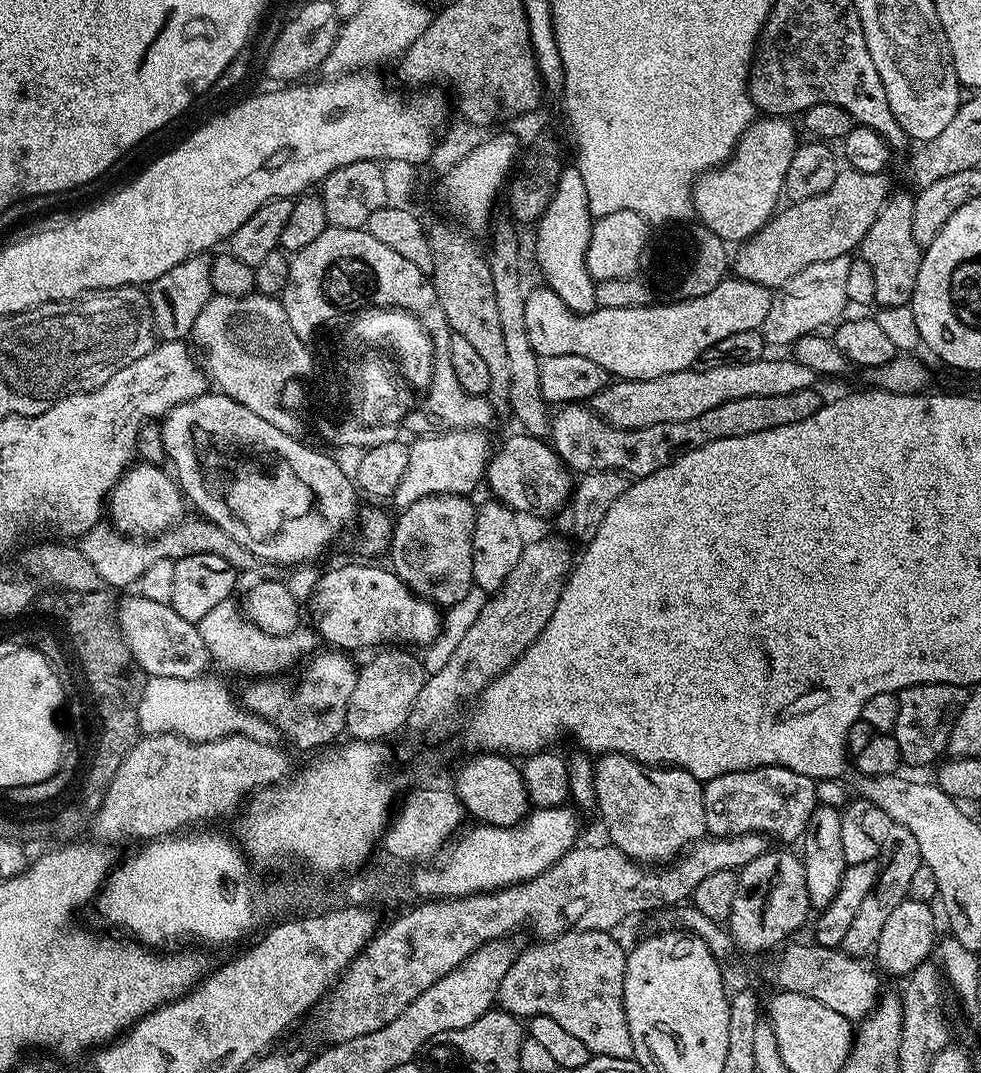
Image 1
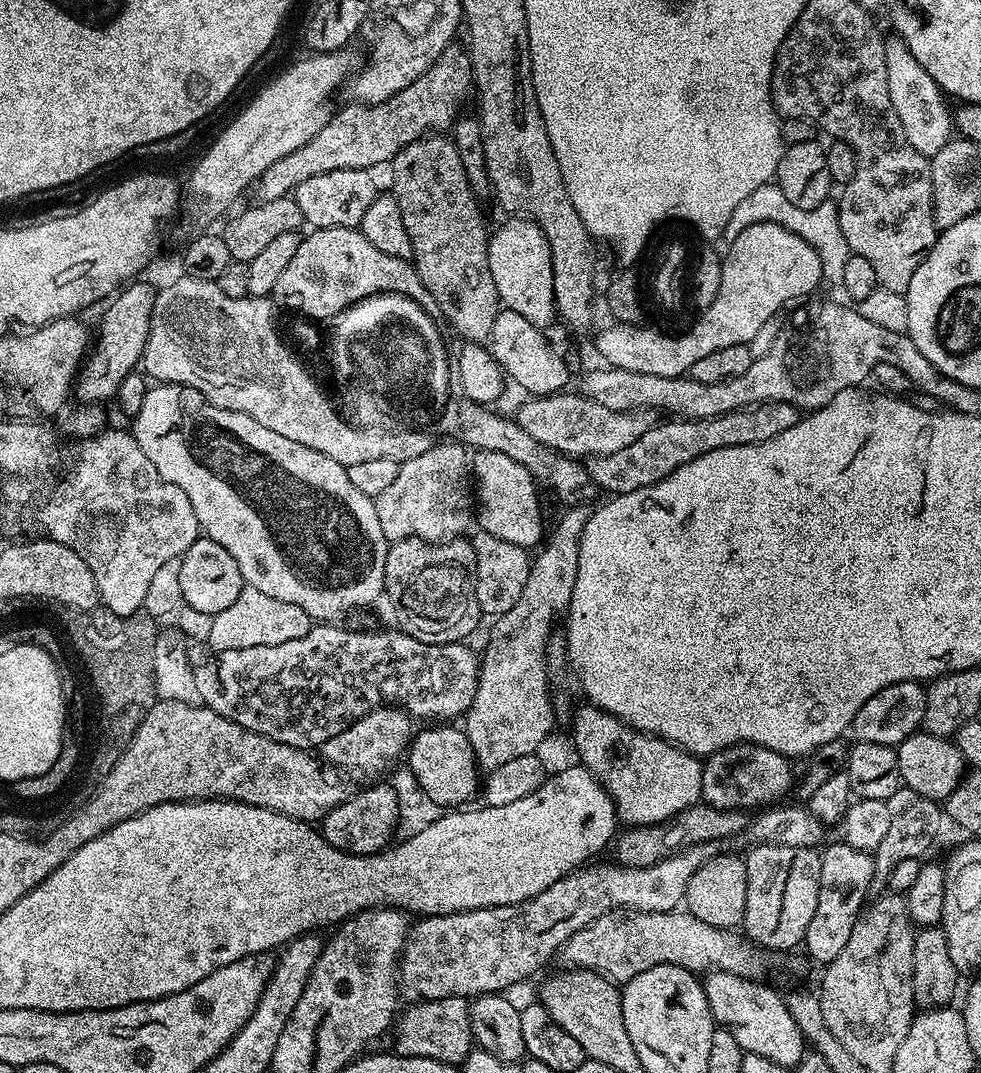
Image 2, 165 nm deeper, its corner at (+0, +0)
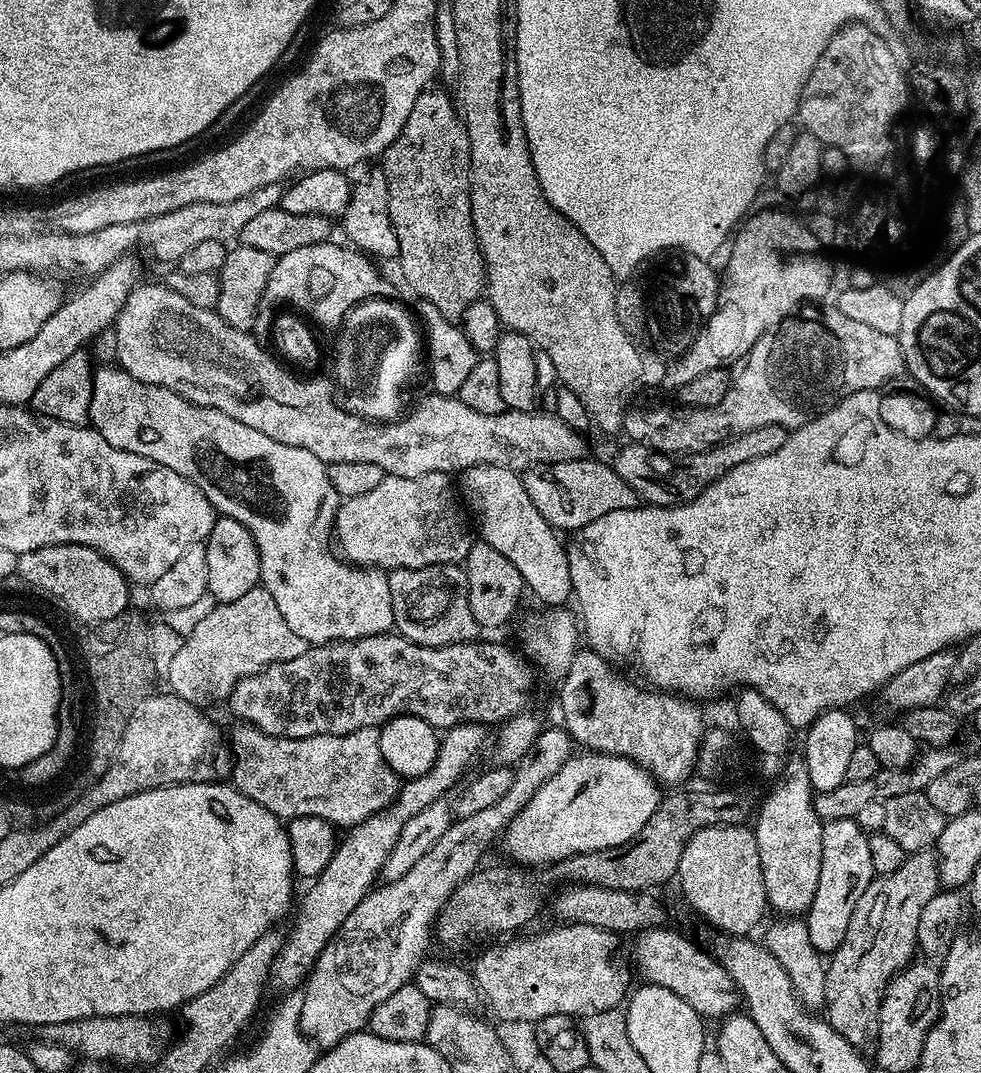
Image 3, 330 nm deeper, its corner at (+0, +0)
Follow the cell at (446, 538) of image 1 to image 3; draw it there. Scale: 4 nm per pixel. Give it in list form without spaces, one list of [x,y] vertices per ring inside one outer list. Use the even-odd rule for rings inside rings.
[[[439,564],[425,568],[394,568],[387,573],[390,582],[390,602],[394,606],[394,628],[399,635],[410,642],[427,648],[437,648],[447,644],[467,644],[481,635],[480,625],[474,622],[470,614],[468,601],[468,579],[460,564]]]

